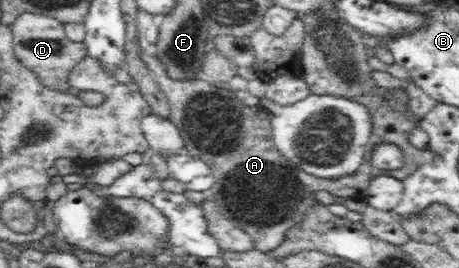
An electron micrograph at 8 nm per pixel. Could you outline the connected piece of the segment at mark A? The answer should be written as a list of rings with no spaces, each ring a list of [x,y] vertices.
[[[143,48],[140,49],[140,57],[165,94],[170,105],[169,120],[182,135],[184,151],[211,166],[211,199],[226,219],[251,236],[261,251],[275,249],[285,239],[286,231],[304,219],[308,207],[319,202],[315,199],[315,191],[325,191],[357,203],[361,201],[361,207],[369,203],[369,183],[375,177],[387,176],[385,171],[373,169],[373,164],[367,161],[345,179],[321,179],[305,173],[274,146],[269,113],[261,105],[245,106],[228,86],[209,85],[197,78],[173,79],[165,75],[163,62],[155,55],[147,55]]]

